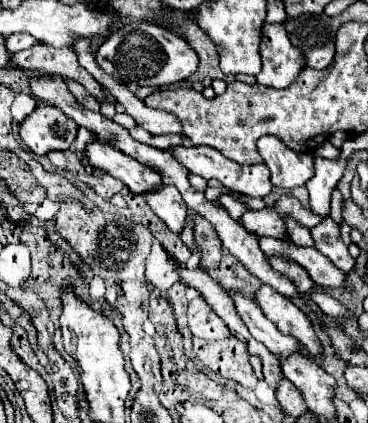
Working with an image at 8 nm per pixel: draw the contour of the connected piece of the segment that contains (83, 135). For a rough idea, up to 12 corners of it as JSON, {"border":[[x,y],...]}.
{"border":[[79,127],[77,133],[77,155],[81,157],[81,151],[85,145],[95,143],[99,137]]}

